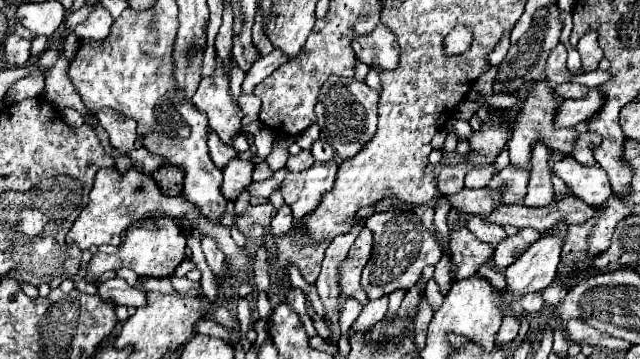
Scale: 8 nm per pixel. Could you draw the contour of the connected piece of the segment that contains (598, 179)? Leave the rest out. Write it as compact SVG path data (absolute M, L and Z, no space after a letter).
M572 156L562 158L554 164L554 174L558 174L574 192L576 198L586 204L600 206L612 196L612 186L608 186L608 176L600 166L582 166Z

